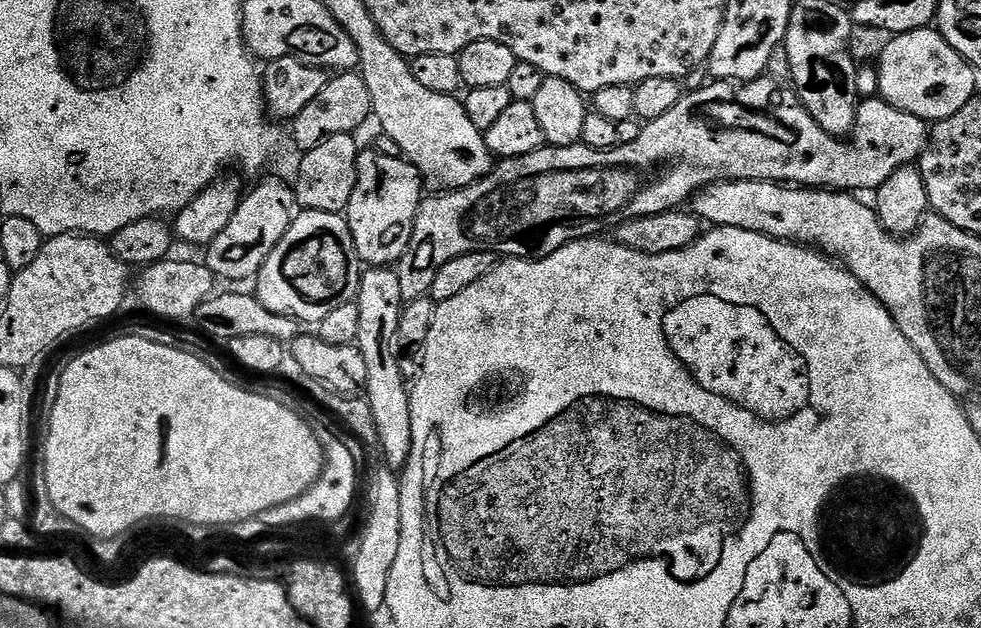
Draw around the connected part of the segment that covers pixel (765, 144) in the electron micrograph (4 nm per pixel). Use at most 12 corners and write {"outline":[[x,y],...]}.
{"outline":[[771,75],[681,95],[634,142],[500,160],[421,199],[396,268],[541,260],[723,180],[872,194],[929,121],[826,134]]}

